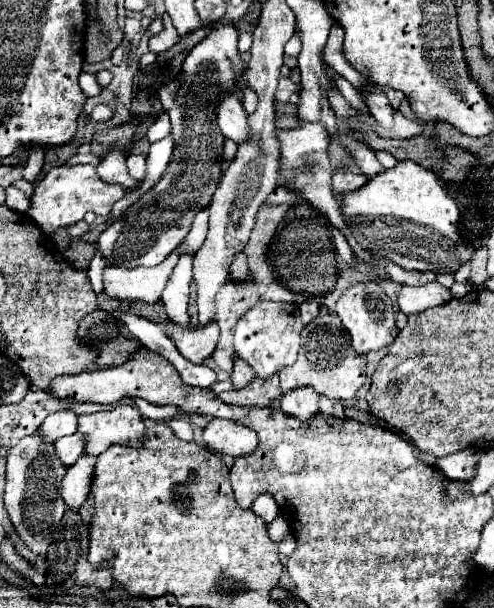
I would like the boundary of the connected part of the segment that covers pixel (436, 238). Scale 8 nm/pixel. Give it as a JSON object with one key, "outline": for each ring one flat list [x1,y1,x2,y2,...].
{"outline":[[399,160,359,190,341,194,341,208,347,228,365,250,381,254,407,270,457,272,475,250,459,238,457,204,431,170,413,160]]}

